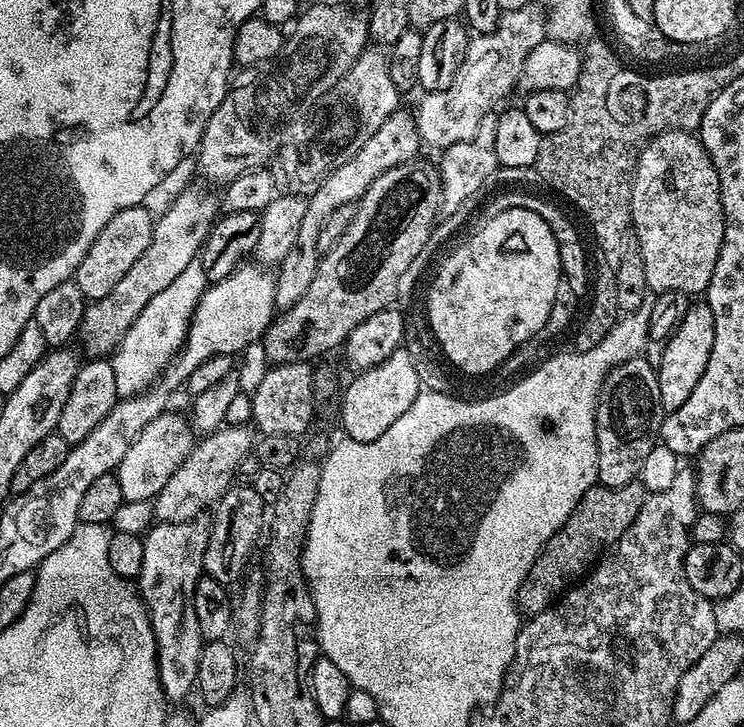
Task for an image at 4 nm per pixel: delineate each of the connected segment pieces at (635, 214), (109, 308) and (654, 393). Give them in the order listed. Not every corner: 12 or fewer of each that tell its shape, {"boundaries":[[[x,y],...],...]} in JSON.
{"boundaries":[[[661,132],[632,176],[653,293],[707,293],[724,241],[699,135]],[[188,188],[153,223],[150,246],[85,307],[89,357],[116,351],[146,304],[199,257],[221,212]],[[647,359],[608,371],[596,401],[596,478],[637,479],[662,409]]]}

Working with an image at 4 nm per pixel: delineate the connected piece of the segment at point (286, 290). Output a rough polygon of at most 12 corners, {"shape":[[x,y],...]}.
{"shape":[[397,110],[312,196],[278,266],[276,307],[294,306],[320,265],[318,234],[386,170],[417,159],[411,111]]}

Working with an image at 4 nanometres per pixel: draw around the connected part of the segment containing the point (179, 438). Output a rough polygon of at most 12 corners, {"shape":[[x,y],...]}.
{"shape":[[175,410],[138,434],[114,473],[125,501],[152,502],[191,454]]}

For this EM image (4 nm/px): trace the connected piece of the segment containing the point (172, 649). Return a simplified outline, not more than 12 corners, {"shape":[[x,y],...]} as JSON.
{"shape":[[156,522],[138,591],[165,701],[197,687],[209,525]]}

